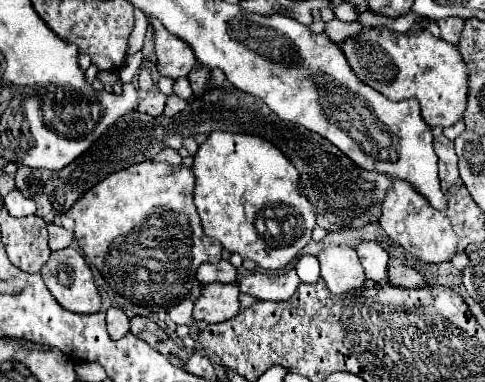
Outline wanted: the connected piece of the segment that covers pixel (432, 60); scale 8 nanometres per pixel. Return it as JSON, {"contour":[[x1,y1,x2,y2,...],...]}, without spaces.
{"contour":[[373,28,363,36,347,40,343,44,343,52,353,72,389,100,417,98,421,104,421,118,431,128,447,128,463,118,469,86,467,64,463,62,457,46,431,36,427,30,415,36,405,36,387,28]]}

